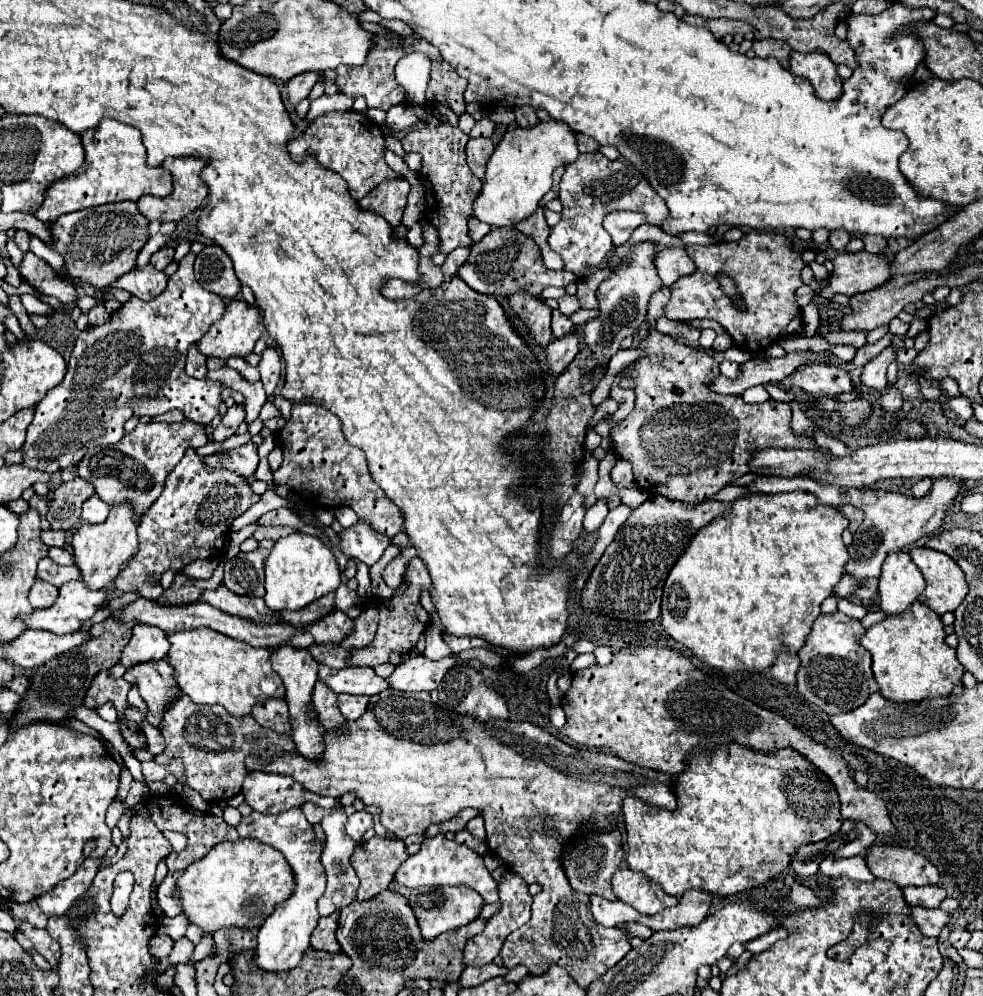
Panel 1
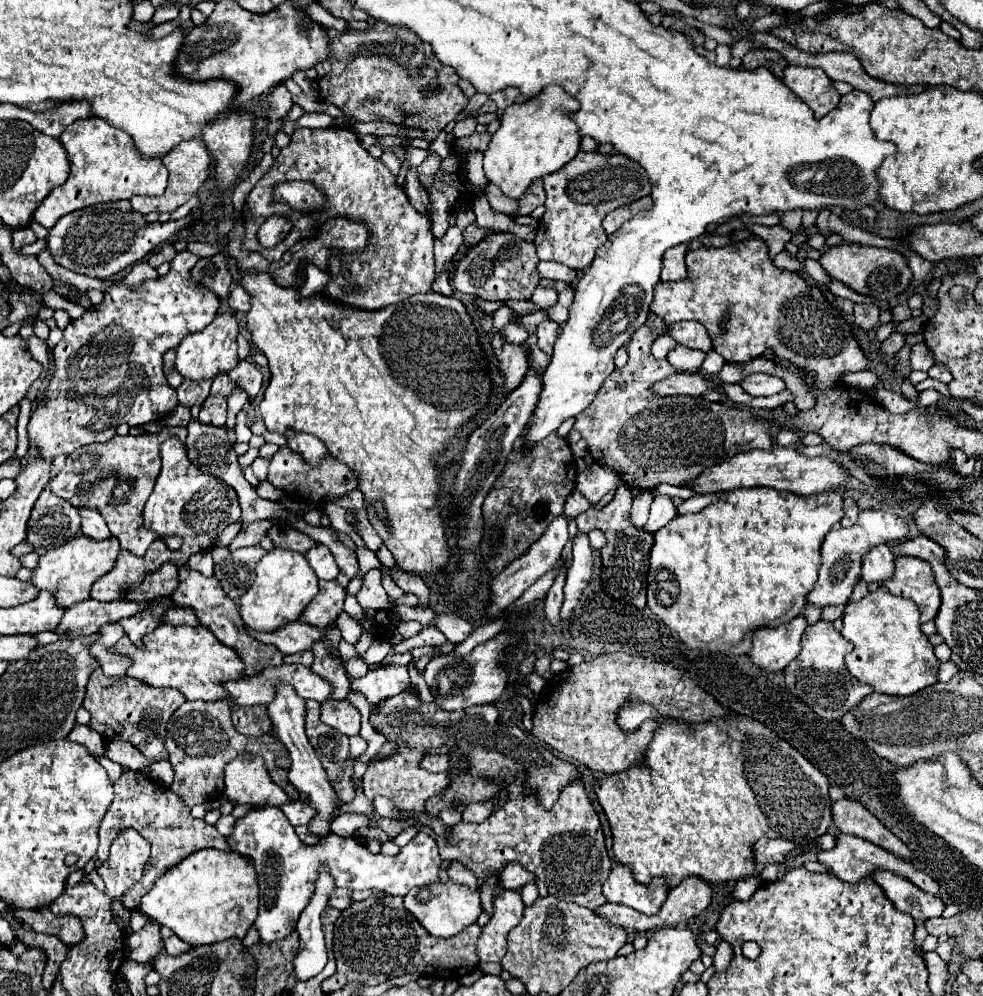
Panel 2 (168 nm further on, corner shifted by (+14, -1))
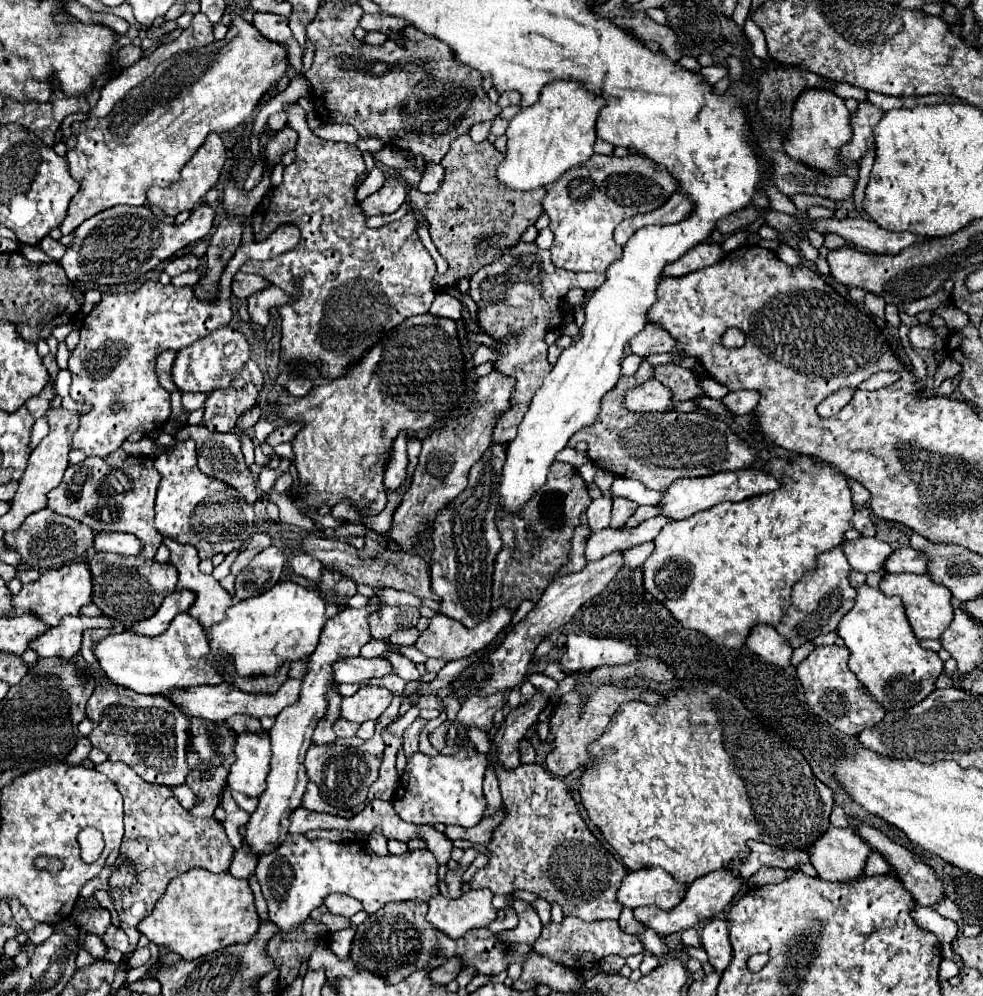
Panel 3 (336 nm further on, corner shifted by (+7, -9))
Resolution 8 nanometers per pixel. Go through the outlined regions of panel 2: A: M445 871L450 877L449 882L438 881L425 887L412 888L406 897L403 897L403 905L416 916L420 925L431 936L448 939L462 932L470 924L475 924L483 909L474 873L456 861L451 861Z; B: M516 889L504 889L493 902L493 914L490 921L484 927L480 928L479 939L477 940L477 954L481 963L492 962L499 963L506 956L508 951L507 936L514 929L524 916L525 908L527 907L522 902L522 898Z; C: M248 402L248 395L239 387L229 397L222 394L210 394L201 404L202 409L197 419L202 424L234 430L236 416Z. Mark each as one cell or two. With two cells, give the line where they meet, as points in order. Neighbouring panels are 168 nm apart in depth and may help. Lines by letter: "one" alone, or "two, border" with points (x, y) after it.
A: two, border (450, 881), (463, 883), (470, 888), (476, 889)
B: one
C: two, border (227, 397), (226, 412), (225, 426)

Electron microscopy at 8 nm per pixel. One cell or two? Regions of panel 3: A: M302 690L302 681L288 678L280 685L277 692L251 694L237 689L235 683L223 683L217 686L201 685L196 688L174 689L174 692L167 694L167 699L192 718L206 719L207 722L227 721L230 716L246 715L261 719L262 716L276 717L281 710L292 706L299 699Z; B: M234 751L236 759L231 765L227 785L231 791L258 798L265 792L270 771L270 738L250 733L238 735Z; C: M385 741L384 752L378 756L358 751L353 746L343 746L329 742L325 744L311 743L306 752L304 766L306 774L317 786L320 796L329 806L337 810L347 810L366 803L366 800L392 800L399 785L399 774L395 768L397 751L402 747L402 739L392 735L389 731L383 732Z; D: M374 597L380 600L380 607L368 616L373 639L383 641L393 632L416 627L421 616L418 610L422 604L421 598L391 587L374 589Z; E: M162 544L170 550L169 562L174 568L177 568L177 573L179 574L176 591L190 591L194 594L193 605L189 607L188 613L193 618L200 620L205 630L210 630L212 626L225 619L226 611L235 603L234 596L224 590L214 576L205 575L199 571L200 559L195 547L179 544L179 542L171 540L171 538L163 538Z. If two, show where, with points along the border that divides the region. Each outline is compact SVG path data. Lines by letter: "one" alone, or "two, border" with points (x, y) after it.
A: one
B: one
C: two, border (383, 753), (378, 776), (368, 788), (368, 798)
D: two, border (380, 604), (407, 604), (417, 607)
E: one

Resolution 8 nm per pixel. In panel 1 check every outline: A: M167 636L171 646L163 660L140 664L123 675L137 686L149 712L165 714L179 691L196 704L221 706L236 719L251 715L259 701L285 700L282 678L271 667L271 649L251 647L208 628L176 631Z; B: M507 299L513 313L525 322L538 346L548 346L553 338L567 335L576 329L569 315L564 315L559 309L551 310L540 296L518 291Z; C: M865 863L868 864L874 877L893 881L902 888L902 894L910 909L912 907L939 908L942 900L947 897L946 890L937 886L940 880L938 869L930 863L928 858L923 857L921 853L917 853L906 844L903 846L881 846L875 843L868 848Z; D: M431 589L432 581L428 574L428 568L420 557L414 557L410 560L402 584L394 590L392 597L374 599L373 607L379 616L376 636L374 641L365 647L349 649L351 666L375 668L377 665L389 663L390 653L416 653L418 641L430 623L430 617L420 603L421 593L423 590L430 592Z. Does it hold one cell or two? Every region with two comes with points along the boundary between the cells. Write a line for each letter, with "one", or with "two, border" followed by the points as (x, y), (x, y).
A: two, border (164, 659), (173, 667), (174, 682), (179, 690)
B: two, border (552, 310), (550, 313), (550, 327), (553, 337)
C: two, border (936, 885), (909, 885), (902, 888)
D: one

